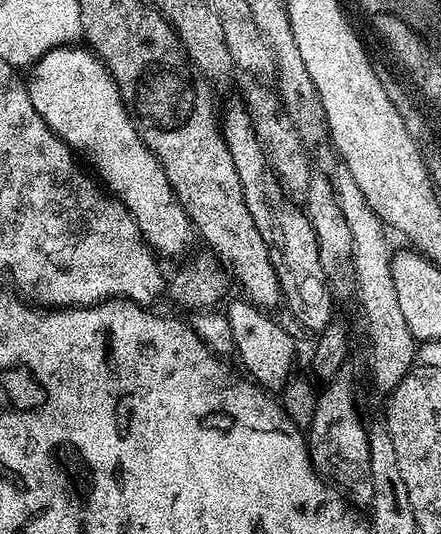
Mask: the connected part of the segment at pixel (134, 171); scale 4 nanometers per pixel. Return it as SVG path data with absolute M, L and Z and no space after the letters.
M64 46L45 53L30 72L31 80L29 76L27 89L37 114L41 114L43 121L84 161L87 159L89 163L95 164L94 175L111 195L119 198L129 214L133 214L148 244L160 257L170 252L189 251L191 243L197 240L195 226L179 204L175 191L169 186L169 178L165 178L165 170L159 165L159 159L145 147L143 139L139 137L135 121L106 64L102 64L98 56L86 46Z

